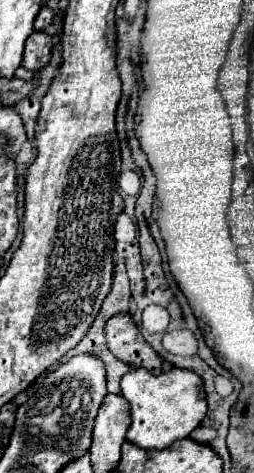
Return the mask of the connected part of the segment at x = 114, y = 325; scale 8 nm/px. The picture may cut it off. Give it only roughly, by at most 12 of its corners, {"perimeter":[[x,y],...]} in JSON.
{"perimeter":[[130,314],[112,316],[104,336],[118,360],[152,374],[162,358]]}

